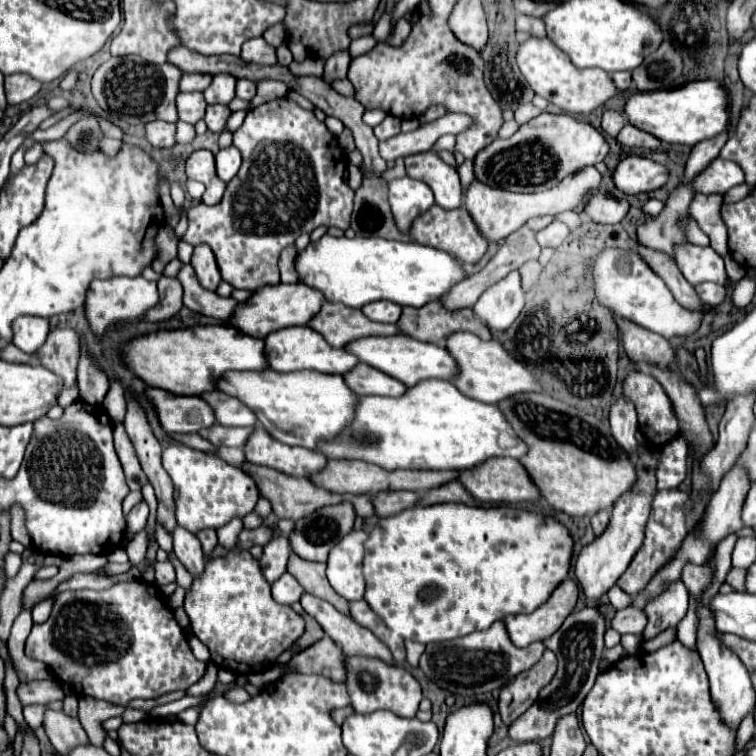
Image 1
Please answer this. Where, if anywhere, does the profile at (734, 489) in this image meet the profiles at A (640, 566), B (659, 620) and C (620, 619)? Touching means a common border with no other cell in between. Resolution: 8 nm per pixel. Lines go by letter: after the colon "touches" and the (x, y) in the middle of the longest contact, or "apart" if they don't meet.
A: touches (663, 565)
B: touches (661, 591)
C: touches (637, 605)

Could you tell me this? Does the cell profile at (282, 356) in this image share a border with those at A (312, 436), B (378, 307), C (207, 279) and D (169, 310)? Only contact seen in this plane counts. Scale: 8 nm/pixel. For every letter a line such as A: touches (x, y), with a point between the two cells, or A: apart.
A: touches (304, 369)
B: apart
C: apart
D: apart

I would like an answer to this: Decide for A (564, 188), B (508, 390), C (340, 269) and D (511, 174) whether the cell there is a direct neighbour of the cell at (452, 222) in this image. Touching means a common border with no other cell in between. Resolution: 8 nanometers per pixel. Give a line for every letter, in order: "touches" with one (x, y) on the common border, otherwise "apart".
A: touches (476, 226)
B: apart
C: touches (440, 250)
D: apart

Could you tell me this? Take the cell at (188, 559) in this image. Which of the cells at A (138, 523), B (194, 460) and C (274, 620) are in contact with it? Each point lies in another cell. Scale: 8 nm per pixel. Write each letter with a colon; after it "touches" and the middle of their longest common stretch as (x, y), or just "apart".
A: apart
B: touches (186, 528)
C: touches (204, 569)

